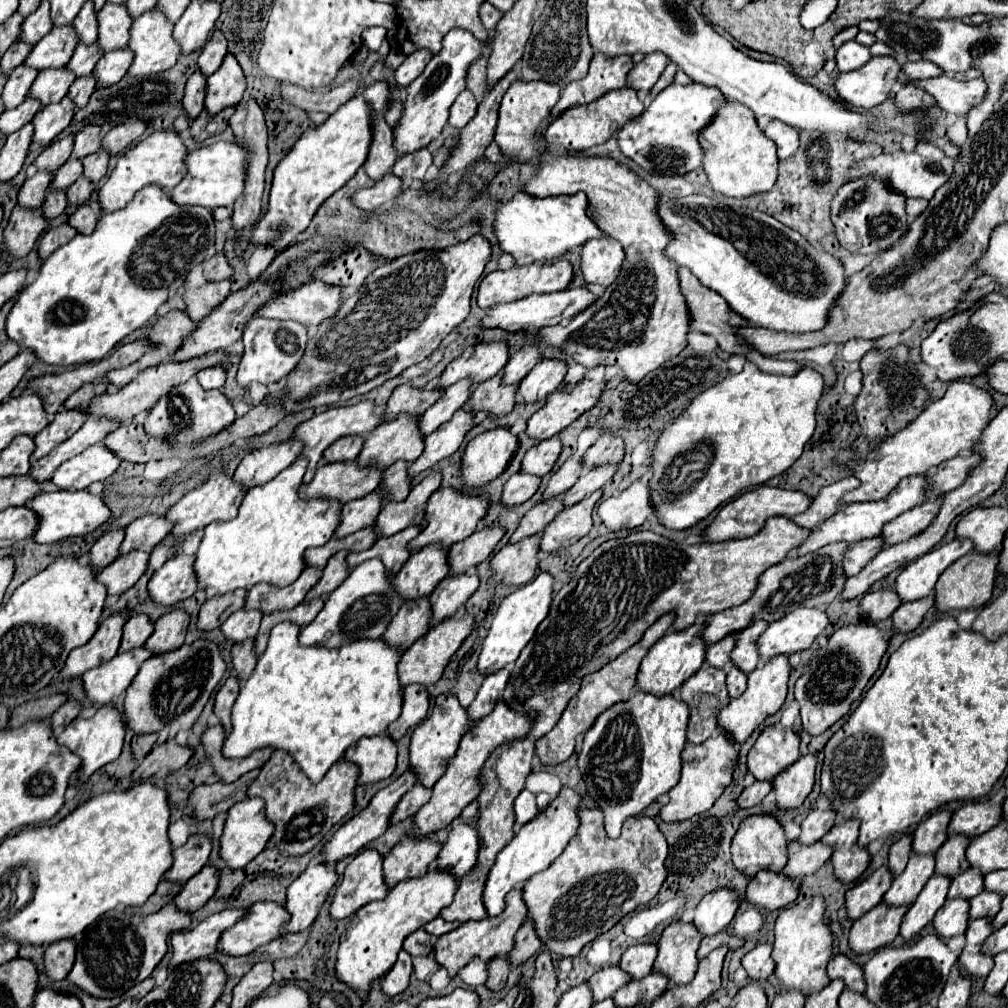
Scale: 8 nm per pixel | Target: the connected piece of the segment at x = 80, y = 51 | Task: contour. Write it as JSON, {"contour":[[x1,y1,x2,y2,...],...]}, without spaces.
{"contour":[[79,44,67,64,67,68,71,68,77,76,85,76,85,74,91,74,95,64,99,62,99,58,103,56,103,50,99,48,99,44,91,44,91,46,85,46,85,44]]}

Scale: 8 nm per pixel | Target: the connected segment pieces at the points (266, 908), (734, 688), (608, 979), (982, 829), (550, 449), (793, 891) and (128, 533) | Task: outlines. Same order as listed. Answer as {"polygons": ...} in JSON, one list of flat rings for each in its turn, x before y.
{"polygons":[[[255,902,243,920,237,920,235,926,223,932,217,944,217,952,227,956,251,954,257,946,269,944,281,936,283,924,289,920,289,914,283,906,275,902]],[[733,666,729,670,729,674,727,674,727,690,729,690,729,696,731,698,737,698,737,696,741,696,745,692,745,688,747,688,747,676,737,666]],[[607,966,607,968,595,972,589,978,589,984,591,984,591,990,593,990,595,1002,601,1002,605,998,611,998,627,982,629,982,629,976,619,966]],[[989,800,967,802,953,814,949,834,965,834,973,840,975,836,981,836,995,824,999,824,1001,818,1003,818,1003,804,991,804]],[[553,436,551,440,543,440,541,444,533,446,525,458,523,458,523,464,521,464,521,470,527,472,527,474,535,474,535,476,545,476,551,472,553,464,557,462,559,454,561,454,561,440,559,436]],[[771,870,757,872,757,876,753,876,747,886,747,900,769,912,791,904,797,894,799,884,795,880,787,880,787,876,779,876,779,872]],[[145,514,125,528,121,554,127,554,139,548,151,552,169,532,171,532,171,522,165,516]]]}

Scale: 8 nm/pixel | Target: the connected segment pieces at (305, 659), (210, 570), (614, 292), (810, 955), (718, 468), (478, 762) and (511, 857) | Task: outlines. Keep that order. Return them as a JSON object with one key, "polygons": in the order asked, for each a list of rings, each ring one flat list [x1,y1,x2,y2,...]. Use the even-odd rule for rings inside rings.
{"polygons":[[[293,622,277,624,271,630,269,646,251,678,241,686,233,706,233,732,225,740,223,754,227,758,243,758,265,746,281,748,295,756,299,768,311,782,319,782,353,742,361,736,385,734,387,726,401,714,403,690,397,678,397,664,403,648,391,646,383,638,355,640,339,648,301,646,299,632,301,628]],[[299,458,267,484,247,492,237,518,205,528,205,536,197,550,195,572,199,586,211,592,233,592,237,588,253,588,259,582,287,586,293,584,305,568,305,550,327,544,339,526,339,500,313,498,301,500,299,488,307,460]],[[547,146,545,152,543,152,543,156,541,156,541,162,539,162,539,172,537,172,535,176,531,176,531,178,523,184,523,192,527,192,529,196,535,196,535,198,545,198,545,194,577,194,577,192,585,192,585,194,587,194,587,202,591,204,591,208,589,208,589,212,593,214,591,220,595,220,595,224,599,224,599,228,603,228,603,232,607,232,609,236,613,236,615,240,619,240,619,242,623,244,623,250,625,250,623,272,619,272,619,276,615,278,615,282,611,282,611,286,605,288,605,292,595,300,595,304,591,304,591,308,585,308,583,312,579,312,577,318,571,318,571,326,567,326,567,328,561,328,559,324,557,324,557,326,547,326,547,328,541,328,537,334,529,334,529,338,537,338,537,336,539,336,539,338,545,340,547,344,559,346,569,358,573,358,575,362,583,364,585,368,595,368,595,366,601,366,601,364,603,364,603,366,619,366,619,368,623,368,623,372,627,372,627,378,629,378,629,372,631,372,631,382,639,382,647,372,651,372,651,370,659,368,663,362,675,358,675,356,687,346,687,332,689,332,689,320,691,320,691,316,689,316,689,308,687,308,687,304,685,304,685,298,683,298,683,294,681,294,681,290,679,290,677,264,665,256,665,248,667,248,667,244,671,242,671,232,667,232,665,224,659,220,657,206,659,206,659,198,661,198,661,196,657,194,657,190,651,188,643,178,639,178,639,176,635,174,635,170,631,170,629,166,625,166,625,164,621,164,621,162,615,162,615,158,609,158,609,156,577,156,577,154,573,154,573,152,551,154,551,148],[605,308,611,310,609,316,603,316]],[[823,896,803,898,791,908,783,910,775,922,775,944,773,944,773,960,775,960,775,976,779,978,777,992,787,988,797,988,805,996,809,992,817,992,829,984,827,962,833,954,833,934,825,920,825,900]],[[747,362,739,374,731,374,695,396,653,446,649,464,651,506,659,522,669,530,687,530,733,496,785,472,813,436,815,410,823,390,823,376,811,368,803,368,795,376,779,376,761,372],[687,452,689,456,701,456,701,462,705,462,701,478,689,492,669,502,661,476,677,456]],[[499,700,499,704,495,706,495,710,485,716,481,722,477,722,475,728,469,728,459,744,459,750,457,754,447,760,447,768,445,768,445,774,437,780,437,784,431,788,431,800,419,808,419,812,413,816,413,824,417,826,417,836,427,836,431,832,437,832,445,826,449,826,459,814,461,810,473,802,479,794,479,782,475,776,479,776,479,770,483,768,485,760,493,754,493,750,497,746,501,746,503,742,507,740,517,740,517,738,523,738,529,728,531,728,531,718,527,718,527,714,519,714,519,712,513,712,505,702]],[[563,788,561,794,551,802,551,806,543,812,537,814,535,820,531,820,527,826,521,826,521,830,515,834,515,838,499,852,487,882,485,882,485,892,483,892,483,904,487,908,489,918,497,916,503,910,505,896,511,888,521,886,525,880,529,880,533,874,547,870,563,852,563,848,569,844,569,840,575,836,579,818,577,810,581,806,579,794,575,794,569,788]]]}

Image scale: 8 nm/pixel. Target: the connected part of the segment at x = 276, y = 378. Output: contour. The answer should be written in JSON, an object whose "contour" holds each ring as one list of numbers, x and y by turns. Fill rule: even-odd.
{"contour":[[251,318,241,336,245,348,241,354,237,382,247,386,249,382,261,382,265,386,285,380,285,376,295,368,299,358,305,352,307,328,293,320,269,320,269,318]]}

